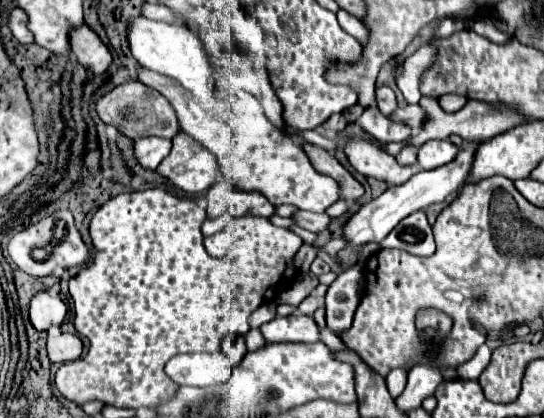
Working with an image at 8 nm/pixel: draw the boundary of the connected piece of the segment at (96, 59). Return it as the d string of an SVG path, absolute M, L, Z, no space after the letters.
M82 24L78 28L72 28L68 36L72 54L86 70L90 70L92 74L104 74L108 70L112 56L90 26Z

